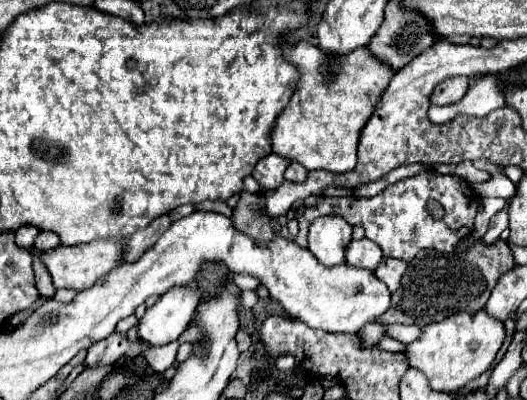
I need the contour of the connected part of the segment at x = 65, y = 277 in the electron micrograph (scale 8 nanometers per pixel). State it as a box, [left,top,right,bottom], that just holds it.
[41,240,127,290]

